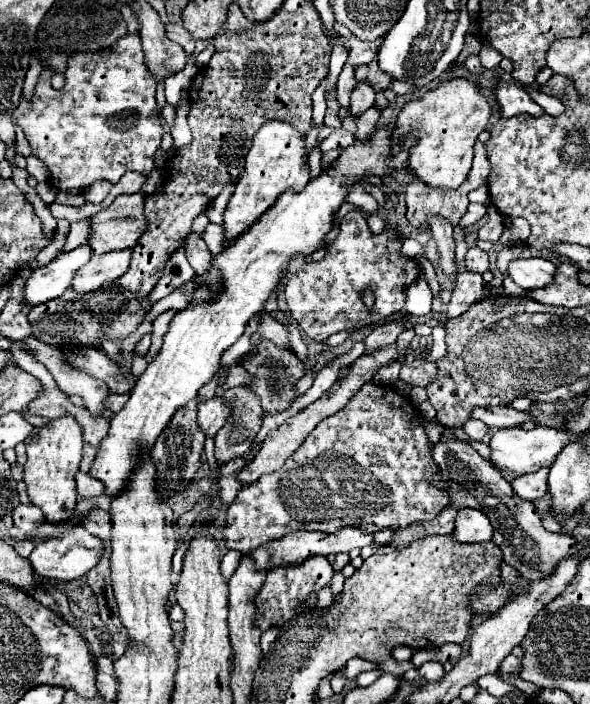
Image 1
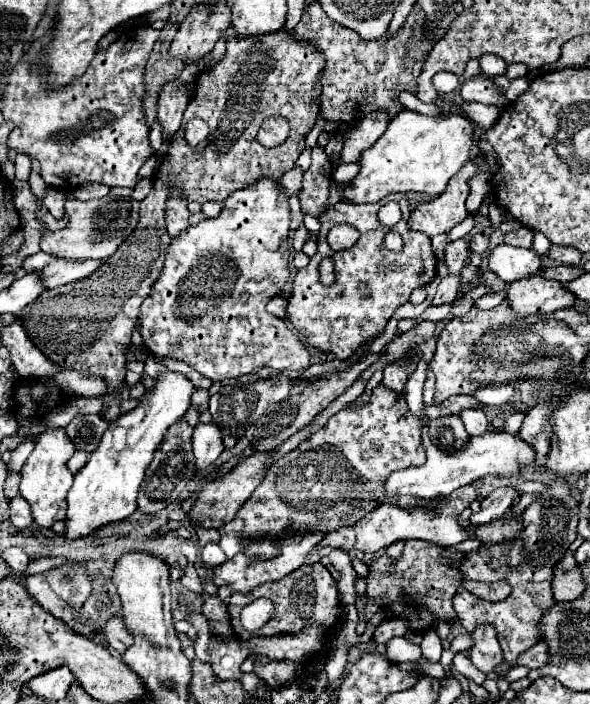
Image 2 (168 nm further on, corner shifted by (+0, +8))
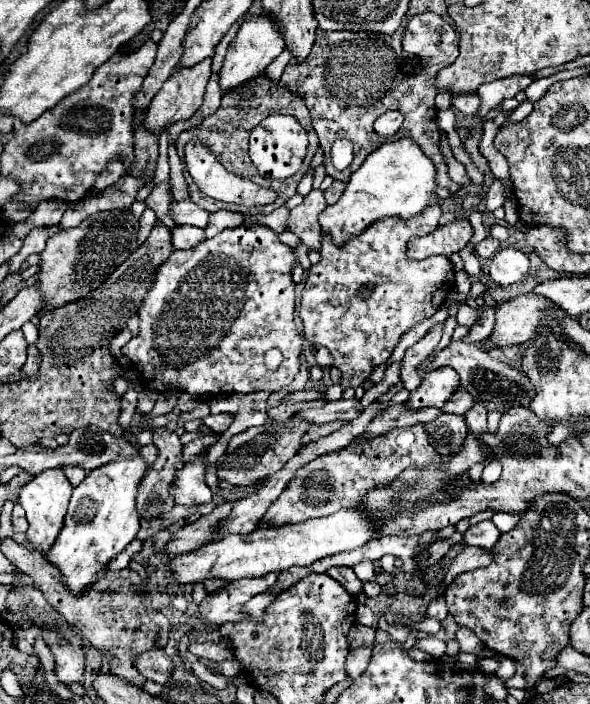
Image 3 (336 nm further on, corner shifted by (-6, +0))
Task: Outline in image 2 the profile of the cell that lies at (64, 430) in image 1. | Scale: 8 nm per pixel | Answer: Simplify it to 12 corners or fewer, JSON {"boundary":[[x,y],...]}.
{"boundary":[[45,430],[21,468],[33,522],[65,518],[73,484],[65,430]]}

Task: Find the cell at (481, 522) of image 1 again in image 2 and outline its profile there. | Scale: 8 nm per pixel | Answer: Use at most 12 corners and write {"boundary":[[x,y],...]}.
{"boundary":[[471,486],[431,510],[381,506],[321,546],[377,554],[399,540],[453,546],[471,534],[457,516]]}

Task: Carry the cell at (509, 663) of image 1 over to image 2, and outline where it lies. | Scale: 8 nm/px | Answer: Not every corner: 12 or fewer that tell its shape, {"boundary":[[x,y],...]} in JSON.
{"boundary":[[537,642],[519,662],[527,668],[545,666],[549,648]]}

